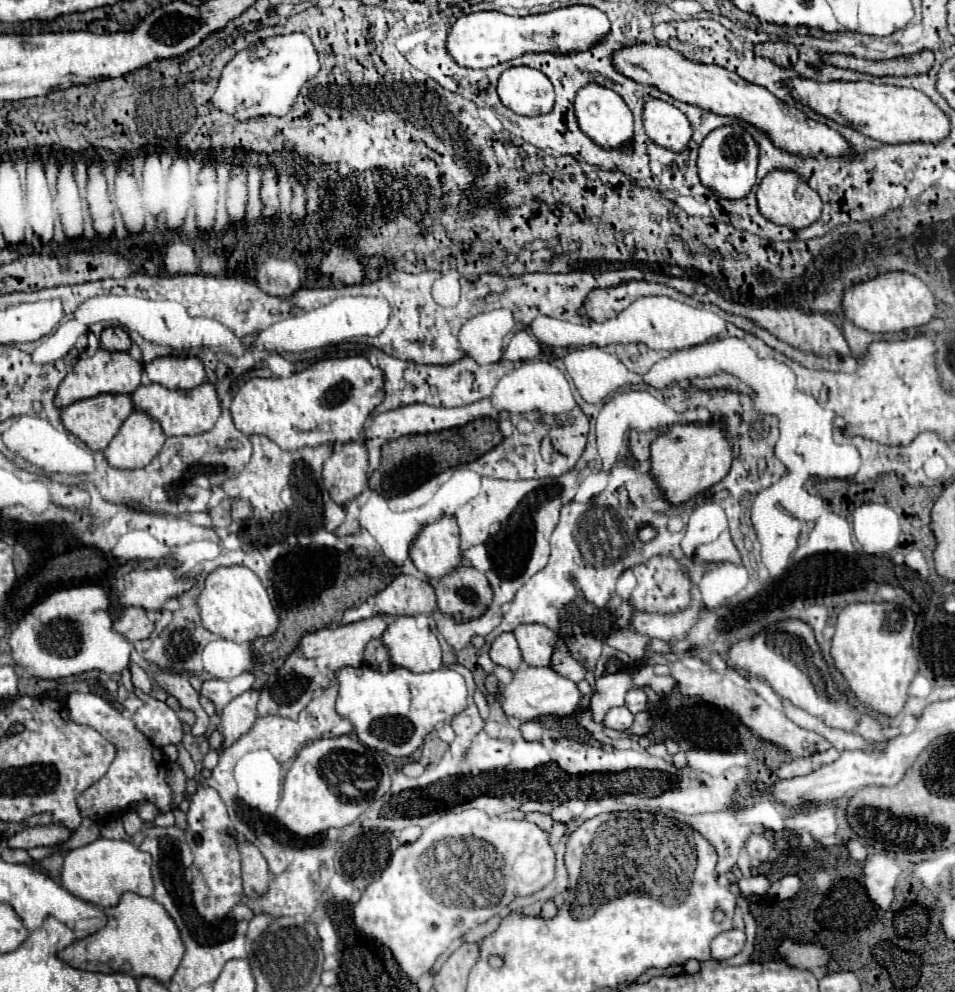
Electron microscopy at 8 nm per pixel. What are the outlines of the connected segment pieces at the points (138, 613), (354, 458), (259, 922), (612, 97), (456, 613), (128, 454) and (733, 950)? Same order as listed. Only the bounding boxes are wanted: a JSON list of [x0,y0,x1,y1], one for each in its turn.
[[114,607,154,643],[322,443,368,505],[246,915,272,941],[576,85,634,149],[432,567,492,621],[104,411,166,469],[712,929,746,961]]

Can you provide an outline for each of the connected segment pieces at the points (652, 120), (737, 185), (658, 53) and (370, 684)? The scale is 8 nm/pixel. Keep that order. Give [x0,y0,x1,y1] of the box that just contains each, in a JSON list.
[[642,99,692,153],[698,125,758,199],[614,43,854,159],[336,665,466,757]]

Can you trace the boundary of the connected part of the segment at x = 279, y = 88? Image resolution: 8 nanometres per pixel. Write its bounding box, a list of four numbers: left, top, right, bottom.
[212,33,320,121]

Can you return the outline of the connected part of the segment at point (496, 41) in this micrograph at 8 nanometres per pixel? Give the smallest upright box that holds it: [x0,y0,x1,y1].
[448,5,610,69]

